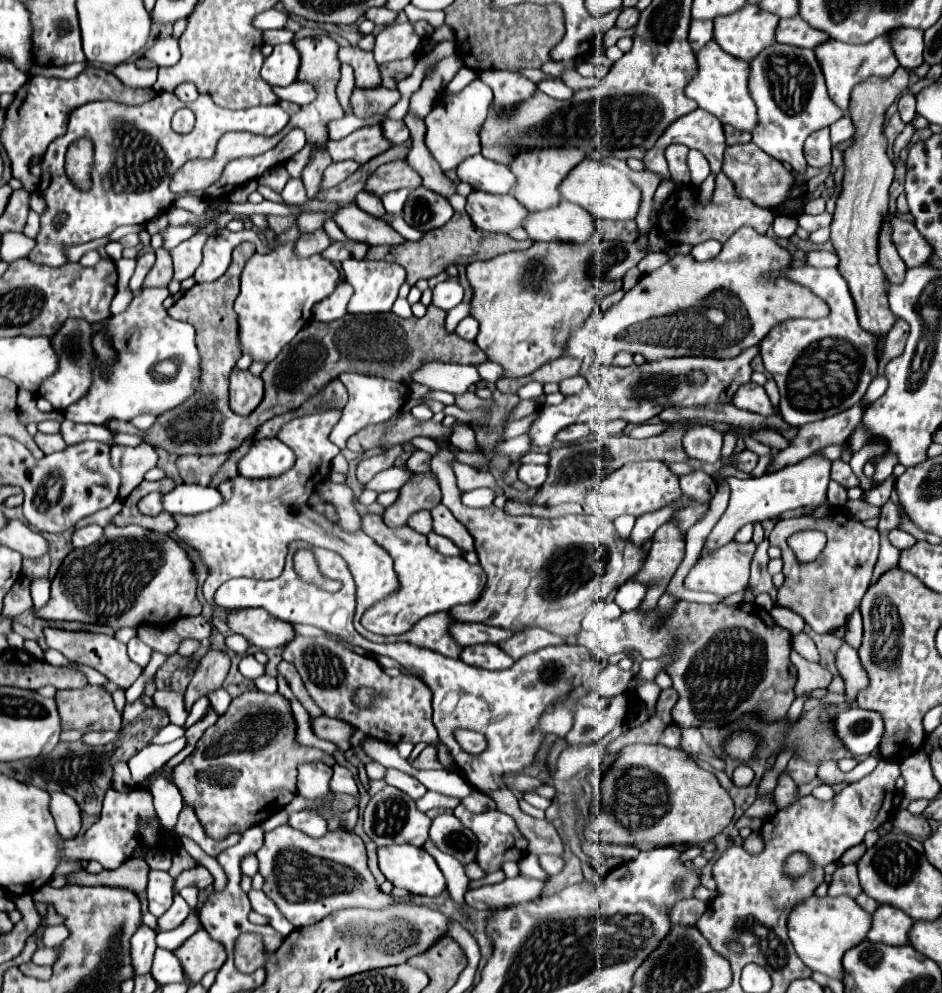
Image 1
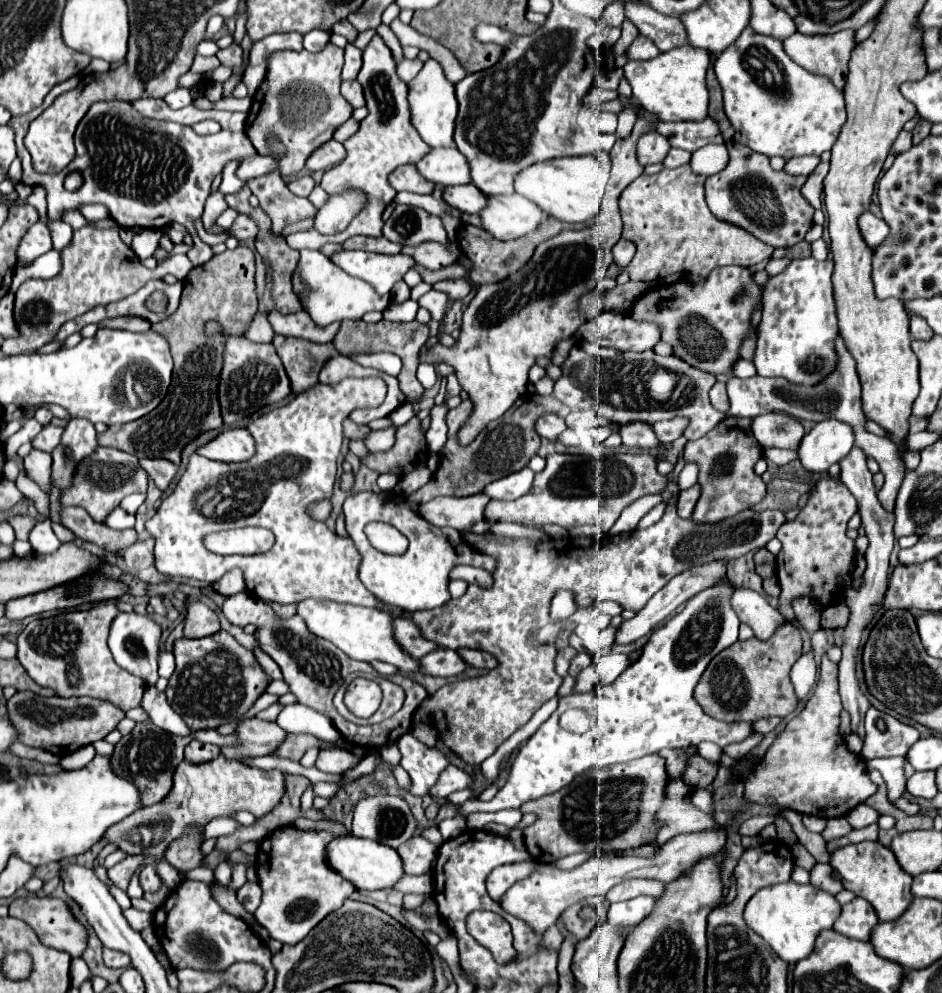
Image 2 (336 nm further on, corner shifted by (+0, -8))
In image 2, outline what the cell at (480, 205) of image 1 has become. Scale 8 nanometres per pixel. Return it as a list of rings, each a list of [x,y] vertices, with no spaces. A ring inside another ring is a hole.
[[[462,184],[462,186],[448,186],[444,188],[442,198],[458,208],[460,212],[478,214],[486,206],[486,196],[474,186],[474,184]]]

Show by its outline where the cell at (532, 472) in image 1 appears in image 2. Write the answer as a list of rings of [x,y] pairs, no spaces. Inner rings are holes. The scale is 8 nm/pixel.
[[[522,468],[520,472],[514,472],[512,476],[504,476],[484,488],[484,494],[492,500],[516,500],[524,496],[532,488],[534,472],[530,468]]]

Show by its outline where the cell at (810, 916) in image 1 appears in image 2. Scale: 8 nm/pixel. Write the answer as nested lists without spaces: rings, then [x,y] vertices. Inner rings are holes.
[[[788,880],[758,890],[746,904],[744,920],[748,928],[752,928],[758,936],[762,936],[784,962],[794,964],[812,952],[816,936],[822,930],[832,928],[838,914],[840,914],[840,904],[832,894],[822,892],[812,884],[796,884]]]

